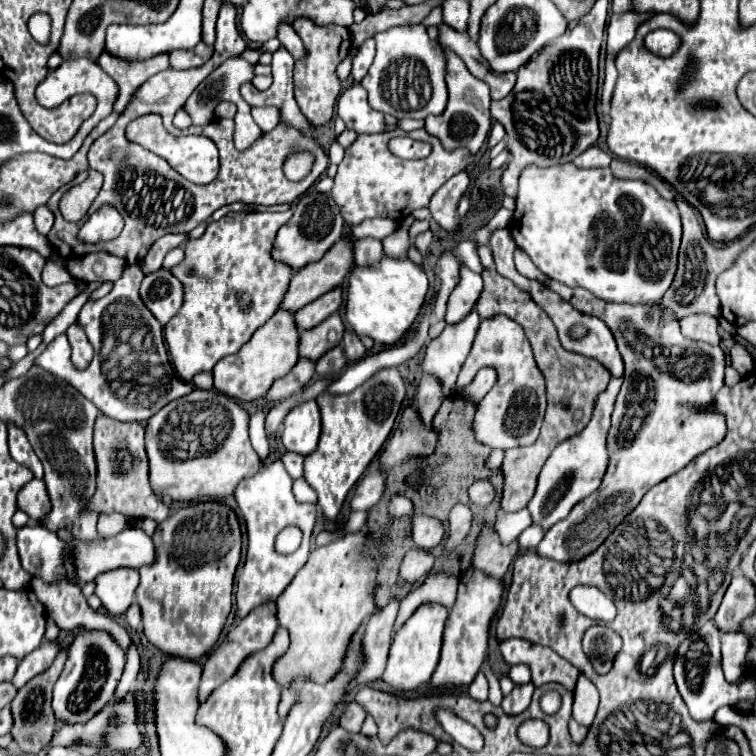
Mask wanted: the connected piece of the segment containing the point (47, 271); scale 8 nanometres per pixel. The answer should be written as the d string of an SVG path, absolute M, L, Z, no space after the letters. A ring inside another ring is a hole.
M48 259L46 265L44 265L44 271L42 271L42 281L48 285L48 287L56 287L60 283L68 283L72 277L68 277L68 271L64 269L64 263L62 261L54 261L54 259Z

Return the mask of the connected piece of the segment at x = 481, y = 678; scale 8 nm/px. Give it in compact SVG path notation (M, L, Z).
M480 671L476 675L476 679L472 681L472 685L468 687L468 695L476 699L476 701L486 701L488 699L489 684L486 675Z

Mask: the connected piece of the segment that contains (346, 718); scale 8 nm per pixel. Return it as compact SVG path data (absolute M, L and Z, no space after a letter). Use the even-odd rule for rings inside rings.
M352 701L352 703L348 703L348 707L346 707L346 711L342 713L342 717L340 717L338 723L340 723L340 727L346 729L348 733L358 733L360 727L362 727L364 717L366 717L366 713L360 709L360 705L354 705L354 701Z

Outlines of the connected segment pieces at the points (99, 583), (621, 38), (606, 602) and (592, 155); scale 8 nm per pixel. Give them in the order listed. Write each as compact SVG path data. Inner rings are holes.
M112 569L96 577L96 595L110 615L122 615L134 603L138 569Z
M636 11L612 15L608 25L608 39L606 39L608 53L618 53L624 45L628 45L634 39L634 29L644 21L648 21L652 15L654 13L636 13Z
M578 585L570 591L569 597L572 599L574 607L590 619L608 623L616 615L614 601L610 597L606 597L597 587Z
M596 145L586 149L580 157L576 157L576 165L584 167L584 169L590 169L590 167L608 167L610 161L612 161L612 157L606 151L598 149Z

